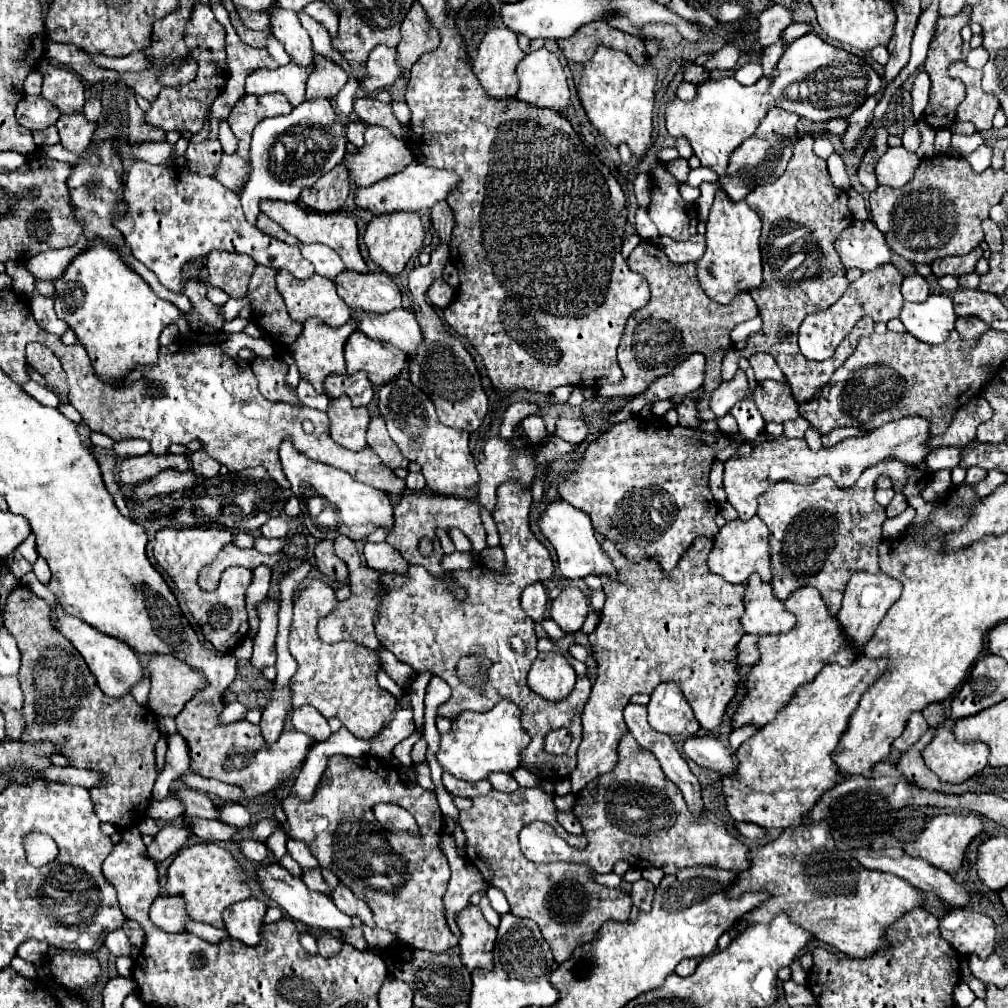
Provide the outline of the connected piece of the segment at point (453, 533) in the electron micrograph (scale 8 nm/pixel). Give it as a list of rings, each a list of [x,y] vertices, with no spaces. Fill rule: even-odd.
[[[450,530],[450,538],[454,540],[454,546],[456,546],[456,550],[460,550],[460,552],[470,552],[472,554],[472,544],[470,544],[470,540],[460,532],[460,530]]]

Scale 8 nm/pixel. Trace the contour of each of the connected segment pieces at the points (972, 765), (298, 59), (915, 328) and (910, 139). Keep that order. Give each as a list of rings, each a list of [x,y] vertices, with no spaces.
[[[938,726],[932,742],[922,750],[922,756],[926,756],[926,766],[942,782],[960,784],[988,764],[990,752],[988,746],[980,742],[956,742],[950,728]]]
[[[274,4],[270,12],[270,24],[272,24],[272,34],[284,44],[292,62],[302,66],[314,66],[312,42],[308,32],[302,28],[296,12],[282,10],[278,4]]]
[[[930,294],[924,302],[906,302],[900,320],[914,338],[928,344],[942,344],[956,322],[952,298],[946,294]]]
[[[916,126],[908,128],[908,130],[902,134],[902,146],[904,146],[906,150],[916,152],[916,148],[920,146],[918,142],[920,142],[920,136],[918,136],[918,128],[916,128]]]

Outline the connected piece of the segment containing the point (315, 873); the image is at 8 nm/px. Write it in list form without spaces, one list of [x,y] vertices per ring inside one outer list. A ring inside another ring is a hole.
[[[314,868],[314,870],[304,870],[302,872],[302,878],[304,878],[304,884],[310,888],[310,890],[318,890],[318,892],[326,892],[326,882],[322,880],[322,874],[320,874],[320,868]]]

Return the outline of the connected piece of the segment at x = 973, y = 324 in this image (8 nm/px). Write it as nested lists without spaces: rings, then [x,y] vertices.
[[[958,318],[956,330],[963,338],[962,351],[969,354],[976,346],[979,336],[989,329],[989,324],[976,318]]]

